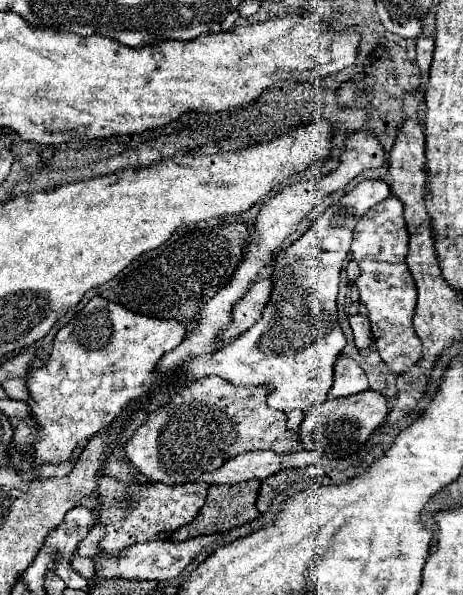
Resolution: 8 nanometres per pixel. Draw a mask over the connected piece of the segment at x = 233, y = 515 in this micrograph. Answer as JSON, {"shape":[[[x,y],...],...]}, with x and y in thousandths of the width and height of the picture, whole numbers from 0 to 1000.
{"shape":[[[551,805],[551,808],[533,808],[533,812],[508,812],[508,815],[456,815],[451,825],[447,825],[447,839],[443,839],[443,849],[434,852],[434,859],[425,862],[425,869],[387,886],[369,906],[374,909],[404,909],[404,906],[417,906],[425,899],[456,899],[456,896],[482,896],[482,892],[495,892],[495,889],[508,889],[516,882],[529,882],[546,872],[555,872],[564,862],[555,859],[555,835],[559,835],[559,818],[564,818],[564,808]]]}

